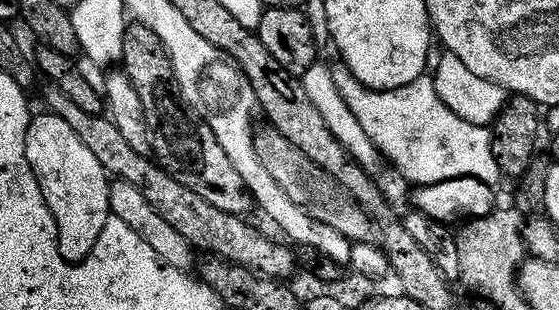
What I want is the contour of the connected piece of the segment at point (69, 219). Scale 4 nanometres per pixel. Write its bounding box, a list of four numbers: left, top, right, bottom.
[24,111,110,263]

